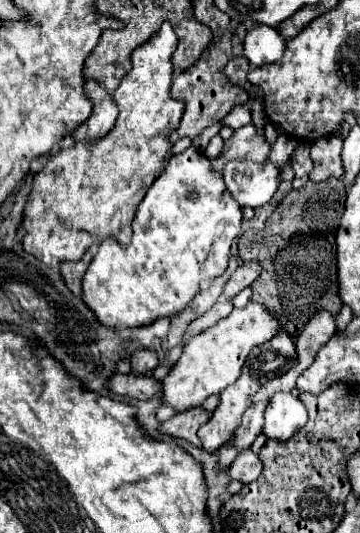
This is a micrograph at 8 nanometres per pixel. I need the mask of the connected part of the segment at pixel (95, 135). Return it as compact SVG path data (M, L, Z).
M164 21L150 41L132 51L132 69L122 77L114 101L96 81L84 83L84 91L92 101L92 115L86 125L74 131L74 141L96 141L96 145L78 143L70 149L60 149L48 159L44 169L32 179L32 193L20 223L26 231L22 237L24 251L44 265L80 261L92 245L100 245L110 237L122 247L130 243L134 213L166 165L168 135L178 127L184 111L184 103L170 97L174 73L170 55L176 45L176 33Z

